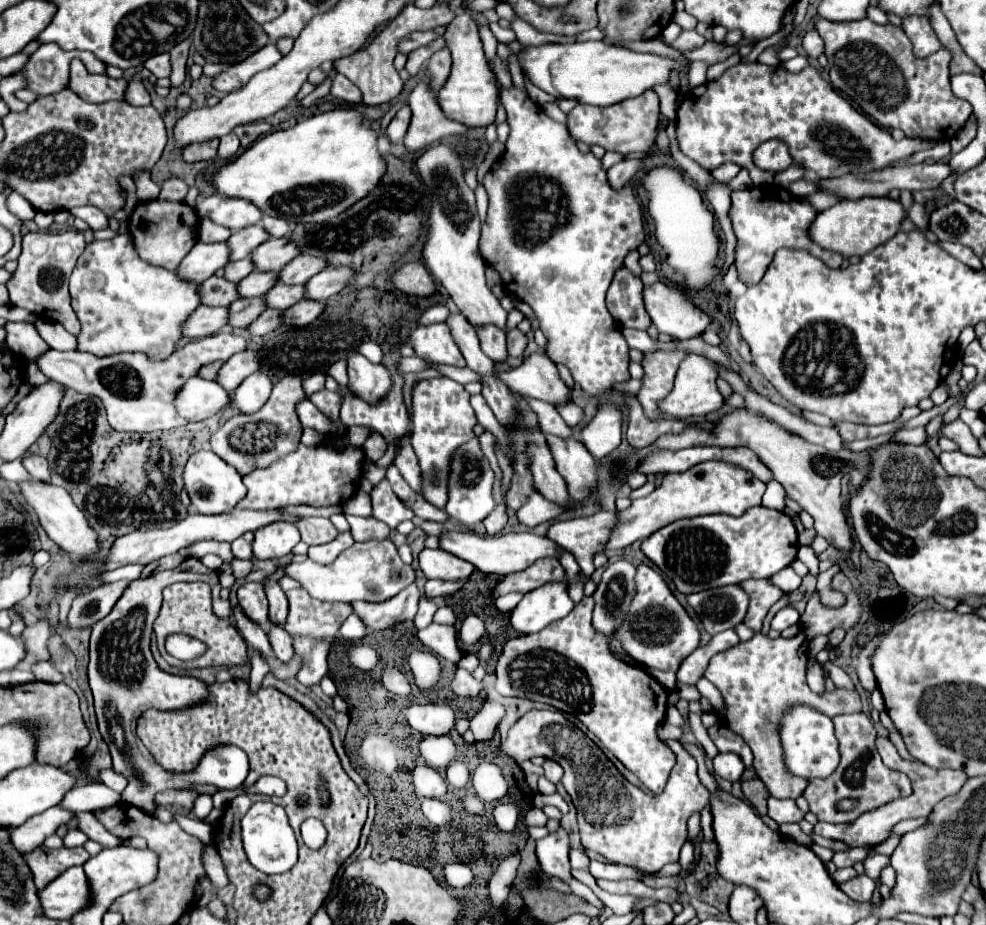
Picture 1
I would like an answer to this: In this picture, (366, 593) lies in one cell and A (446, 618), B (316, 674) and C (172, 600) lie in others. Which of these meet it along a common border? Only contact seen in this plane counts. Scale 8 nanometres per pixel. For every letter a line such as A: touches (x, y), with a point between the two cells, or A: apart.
A: apart
B: apart
C: apart

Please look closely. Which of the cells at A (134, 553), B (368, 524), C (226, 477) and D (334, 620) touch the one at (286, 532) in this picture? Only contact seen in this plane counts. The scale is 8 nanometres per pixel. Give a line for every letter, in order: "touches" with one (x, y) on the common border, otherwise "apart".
A: touches (274, 522)
B: apart
C: apart
D: apart

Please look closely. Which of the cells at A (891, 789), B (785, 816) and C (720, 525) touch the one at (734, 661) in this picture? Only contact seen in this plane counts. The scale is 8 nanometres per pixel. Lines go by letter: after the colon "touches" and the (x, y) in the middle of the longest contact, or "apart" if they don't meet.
A: touches (846, 712)
B: touches (782, 798)
C: touches (755, 578)

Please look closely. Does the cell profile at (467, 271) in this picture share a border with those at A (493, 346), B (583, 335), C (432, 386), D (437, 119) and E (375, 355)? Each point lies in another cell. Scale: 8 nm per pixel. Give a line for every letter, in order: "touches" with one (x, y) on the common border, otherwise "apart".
A: touches (494, 325)
B: touches (478, 246)
C: apart
D: touches (434, 144)
E: apart

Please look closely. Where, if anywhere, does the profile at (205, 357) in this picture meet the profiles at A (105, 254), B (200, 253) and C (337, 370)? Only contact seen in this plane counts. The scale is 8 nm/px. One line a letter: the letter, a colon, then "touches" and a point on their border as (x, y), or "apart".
A: touches (126, 352)
B: apart
C: apart

